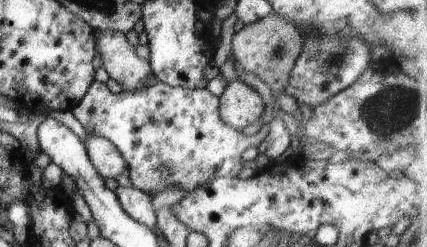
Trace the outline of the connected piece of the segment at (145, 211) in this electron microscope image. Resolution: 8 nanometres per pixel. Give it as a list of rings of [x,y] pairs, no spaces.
[[[132,184],[118,186],[115,191],[124,211],[136,221],[146,225],[152,231],[156,230],[157,213],[152,209],[152,197],[142,190],[136,189]]]

